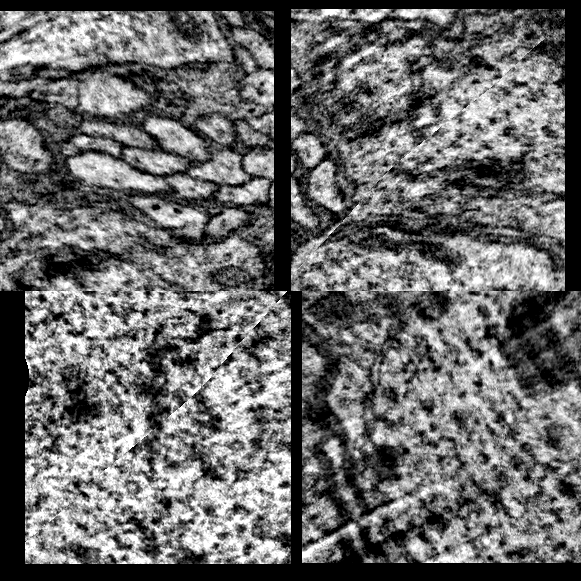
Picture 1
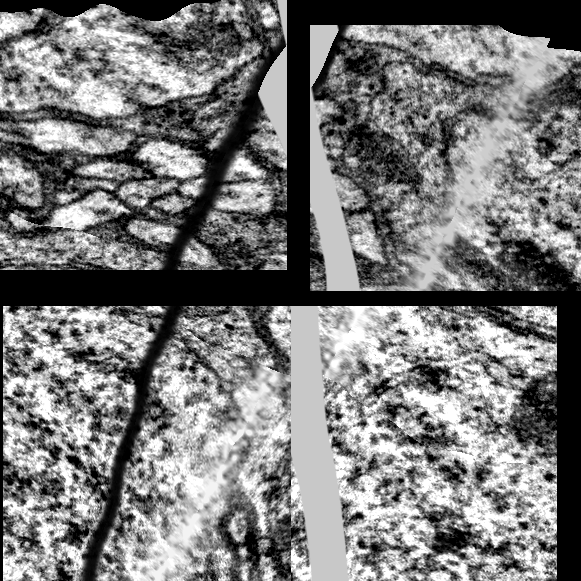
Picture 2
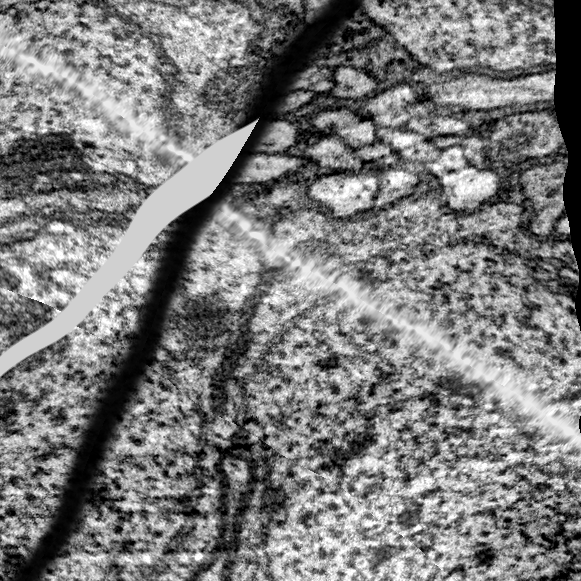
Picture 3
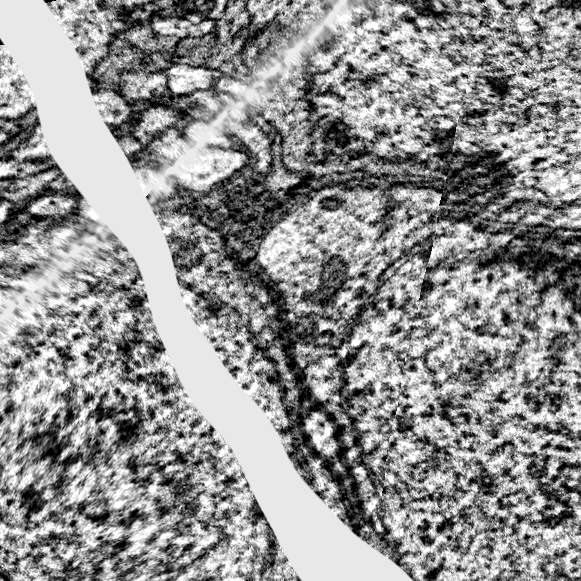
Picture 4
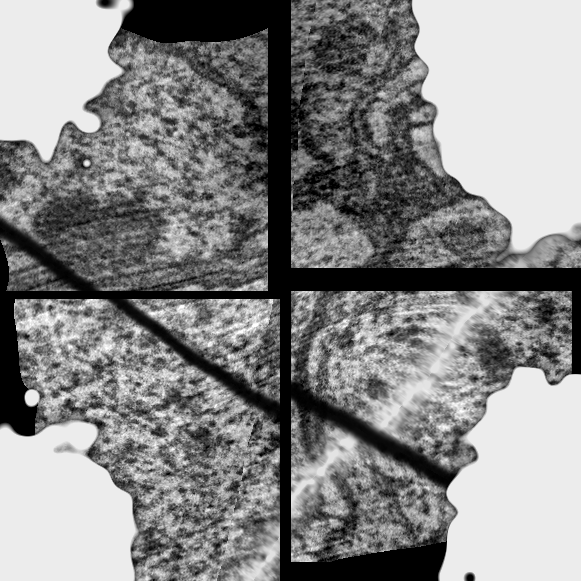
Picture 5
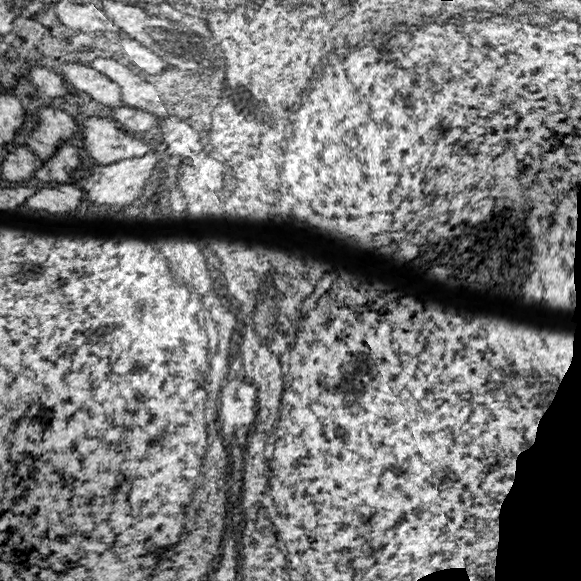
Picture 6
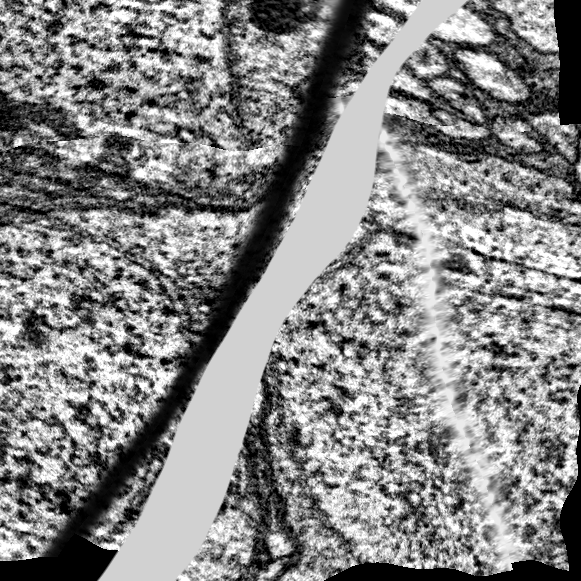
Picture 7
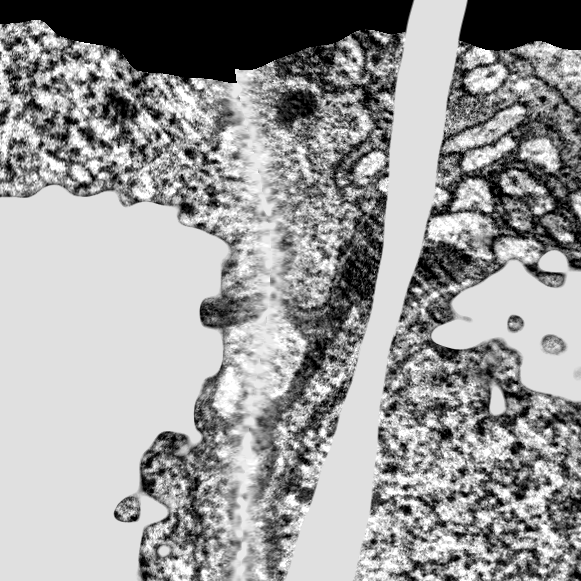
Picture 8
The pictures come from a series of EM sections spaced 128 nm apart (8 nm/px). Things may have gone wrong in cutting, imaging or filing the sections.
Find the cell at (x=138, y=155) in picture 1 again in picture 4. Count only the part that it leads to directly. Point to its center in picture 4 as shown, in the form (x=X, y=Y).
(x=17, y=190)

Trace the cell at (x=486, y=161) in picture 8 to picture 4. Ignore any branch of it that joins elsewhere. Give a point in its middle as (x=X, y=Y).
(x=181, y=78)

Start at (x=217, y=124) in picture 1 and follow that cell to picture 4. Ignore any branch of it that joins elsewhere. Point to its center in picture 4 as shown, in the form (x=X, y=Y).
(x=145, y=86)

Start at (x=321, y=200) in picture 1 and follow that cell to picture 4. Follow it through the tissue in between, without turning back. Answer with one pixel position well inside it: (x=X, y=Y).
(x=254, y=141)

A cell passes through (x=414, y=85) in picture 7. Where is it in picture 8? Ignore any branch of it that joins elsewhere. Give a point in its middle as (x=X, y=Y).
(x=519, y=218)

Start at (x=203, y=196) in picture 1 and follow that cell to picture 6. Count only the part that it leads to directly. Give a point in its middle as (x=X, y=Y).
(x=19, y=164)

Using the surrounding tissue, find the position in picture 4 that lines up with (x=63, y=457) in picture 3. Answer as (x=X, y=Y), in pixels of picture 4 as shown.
(x=529, y=421)

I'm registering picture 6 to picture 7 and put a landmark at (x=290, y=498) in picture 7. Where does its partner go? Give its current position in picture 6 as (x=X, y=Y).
(x=203, y=528)

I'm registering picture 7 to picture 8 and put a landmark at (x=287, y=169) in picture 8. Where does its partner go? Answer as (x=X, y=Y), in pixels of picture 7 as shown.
(x=273, y=66)

